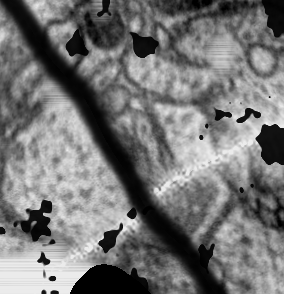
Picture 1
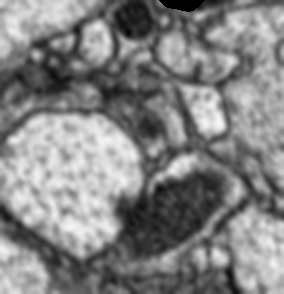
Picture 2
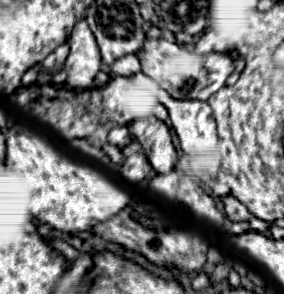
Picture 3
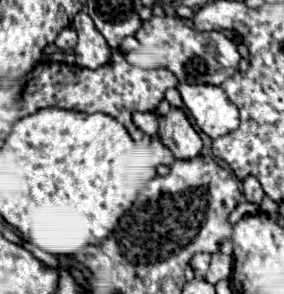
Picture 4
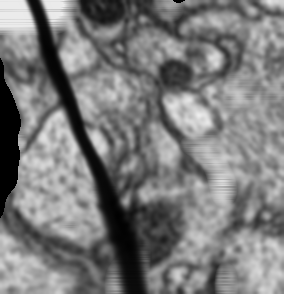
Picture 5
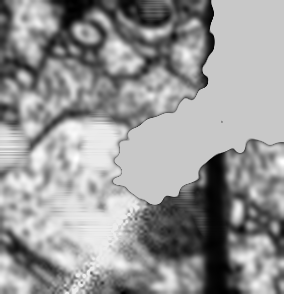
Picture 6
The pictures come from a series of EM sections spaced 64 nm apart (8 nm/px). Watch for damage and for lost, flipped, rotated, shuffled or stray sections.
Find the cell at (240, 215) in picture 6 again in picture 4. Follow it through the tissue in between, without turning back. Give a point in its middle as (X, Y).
(254, 191)

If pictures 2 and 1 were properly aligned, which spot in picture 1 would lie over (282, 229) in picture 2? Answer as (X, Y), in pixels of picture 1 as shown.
(275, 240)

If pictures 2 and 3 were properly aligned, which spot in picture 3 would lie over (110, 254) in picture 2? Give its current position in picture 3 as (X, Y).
(115, 222)

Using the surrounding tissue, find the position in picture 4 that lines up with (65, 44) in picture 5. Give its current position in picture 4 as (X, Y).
(83, 41)

